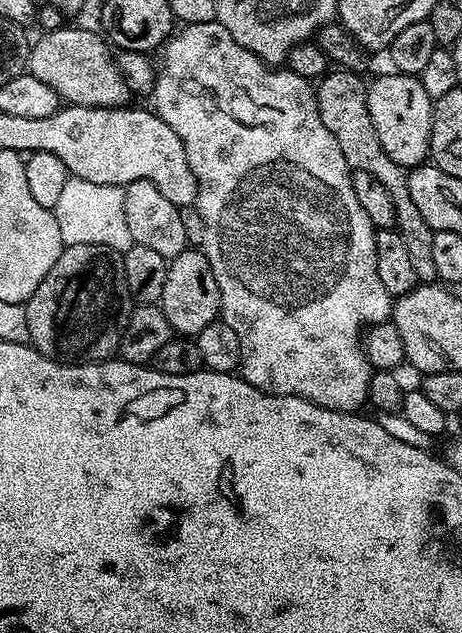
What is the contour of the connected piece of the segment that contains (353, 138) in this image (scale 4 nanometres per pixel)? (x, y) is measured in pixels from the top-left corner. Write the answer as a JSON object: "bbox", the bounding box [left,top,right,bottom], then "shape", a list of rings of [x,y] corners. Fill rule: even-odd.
{"bbox":[315,67,437,283],"shape":[[[337,67],[325,74],[316,82],[315,92],[319,119],[323,119],[323,127],[335,135],[335,143],[339,143],[339,151],[343,151],[343,159],[347,159],[350,170],[367,171],[379,179],[379,183],[391,195],[395,207],[396,230],[400,233],[418,282],[433,283],[437,281],[435,263],[431,256],[431,239],[435,230],[429,226],[411,200],[409,175],[406,166],[395,163],[387,151],[383,151],[383,143],[379,143],[379,135],[375,135],[375,123],[371,123],[371,111],[367,111],[366,82],[361,82],[362,74],[349,67]]]}

